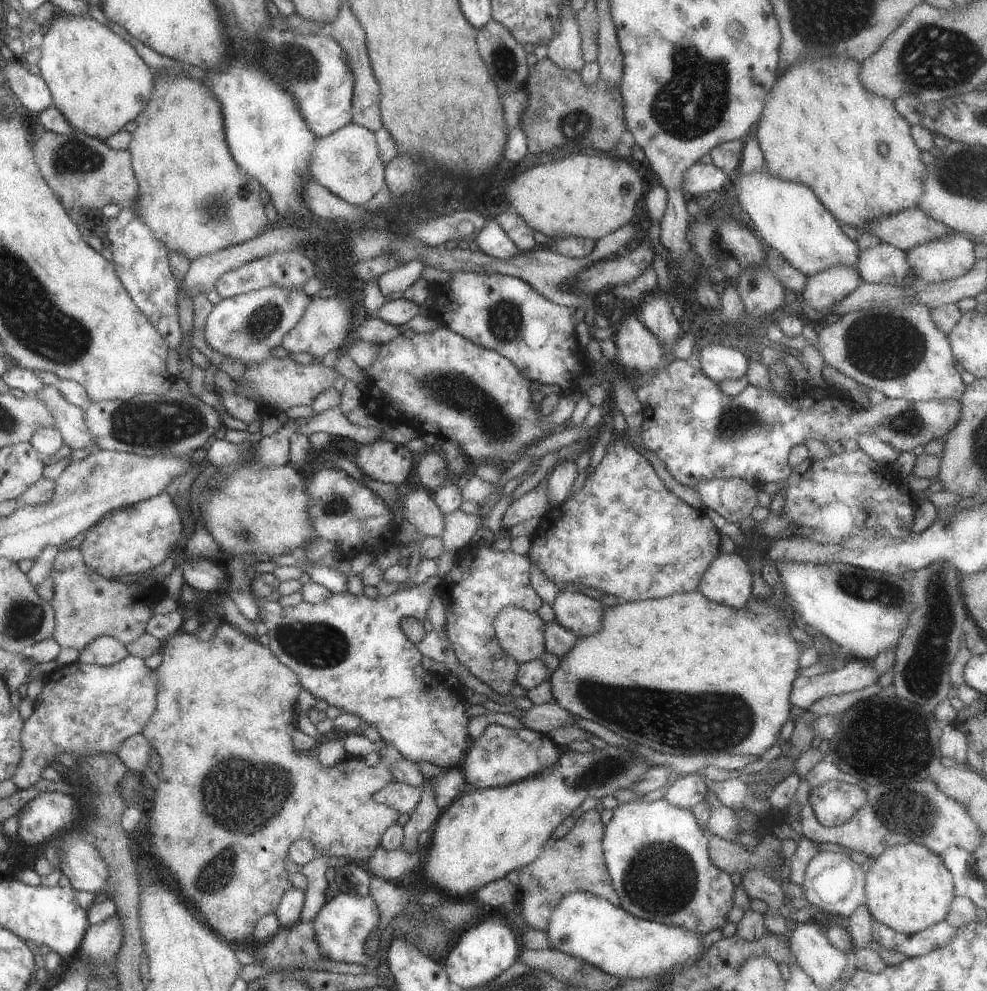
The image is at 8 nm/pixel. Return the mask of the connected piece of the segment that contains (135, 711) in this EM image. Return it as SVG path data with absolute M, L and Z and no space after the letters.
M127 655L109 666L86 665L77 661L58 666L43 679L41 691L34 699L32 712L24 720L20 732L22 757L14 775L10 778L19 789L30 787L40 776L45 766L58 762L59 754L89 757L93 754L115 755L120 744L131 735L140 734L156 705L158 674L147 667L145 659Z

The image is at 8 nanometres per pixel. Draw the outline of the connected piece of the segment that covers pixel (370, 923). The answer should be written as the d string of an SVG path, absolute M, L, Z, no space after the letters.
M337 893L324 902L312 918L314 941L320 954L328 960L355 962L367 970L378 966L376 957L364 954L363 945L371 932L377 928L378 910L370 895L357 896L349 893Z

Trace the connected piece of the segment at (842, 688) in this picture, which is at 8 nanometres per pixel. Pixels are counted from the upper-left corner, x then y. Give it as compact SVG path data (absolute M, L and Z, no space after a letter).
M849 657L841 668L812 677L798 676L792 682L789 695L790 706L807 710L812 702L831 695L845 694L859 690L873 683L879 675L872 667L872 661Z

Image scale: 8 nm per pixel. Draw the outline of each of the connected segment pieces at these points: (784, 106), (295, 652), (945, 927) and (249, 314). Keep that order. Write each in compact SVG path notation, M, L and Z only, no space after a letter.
M839 58L789 66L771 88L769 100L764 101L755 140L767 171L778 179L806 186L835 220L861 233L870 221L915 208L926 166L919 159L920 150L911 138L910 124L899 116L888 98L868 93L858 81L857 72L853 60Z
M435 574L417 586L399 589L384 597L369 598L345 591L330 593L325 600L315 604L302 600L296 605L283 606L278 600L269 601L265 598L254 598L254 603L261 617L259 619L267 628L266 646L281 664L297 675L301 688L310 692L316 700L339 708L340 712L358 716L361 726L373 726L385 744L391 745L401 757L414 763L429 762L441 768L452 769L459 766L471 742L465 728L468 720L465 709L453 689L451 692L435 692L437 696L433 698L429 692L425 692L425 678L429 678L431 671L422 667L422 654L400 627L403 617L413 616L419 624L423 622L431 596L437 592L441 582L442 579Z
M939 921L915 934L906 935L901 944L894 945L891 949L902 952L907 957L918 957L945 945L956 934L956 930L947 921Z
M261 287L234 297L221 299L213 306L203 324L203 338L209 348L240 360L245 366L264 361L271 350L280 346L285 334L295 326L310 297L301 289Z

